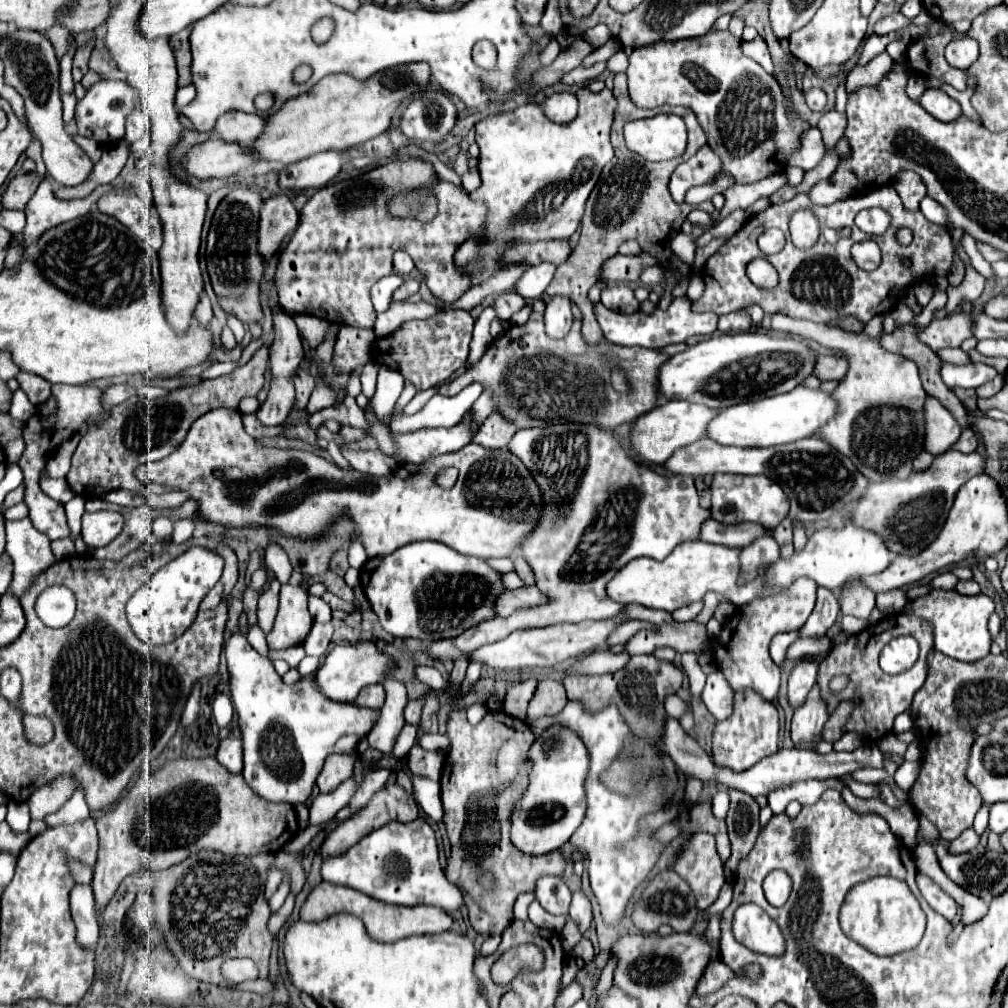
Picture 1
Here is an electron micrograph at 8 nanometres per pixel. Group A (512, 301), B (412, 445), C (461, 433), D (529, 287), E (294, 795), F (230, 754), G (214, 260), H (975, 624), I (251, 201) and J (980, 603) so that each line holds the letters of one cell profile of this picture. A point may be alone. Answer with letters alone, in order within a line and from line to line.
A
B C
D
E
F
G I
H J

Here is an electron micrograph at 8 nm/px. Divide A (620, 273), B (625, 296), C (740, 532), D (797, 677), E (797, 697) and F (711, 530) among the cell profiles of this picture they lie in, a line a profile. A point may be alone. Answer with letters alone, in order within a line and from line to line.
A
B
C F
D E

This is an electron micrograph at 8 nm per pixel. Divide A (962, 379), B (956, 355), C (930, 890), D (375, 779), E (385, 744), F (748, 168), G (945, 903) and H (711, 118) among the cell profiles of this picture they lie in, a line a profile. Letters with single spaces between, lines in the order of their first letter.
A
B
C G
D
E
F H

